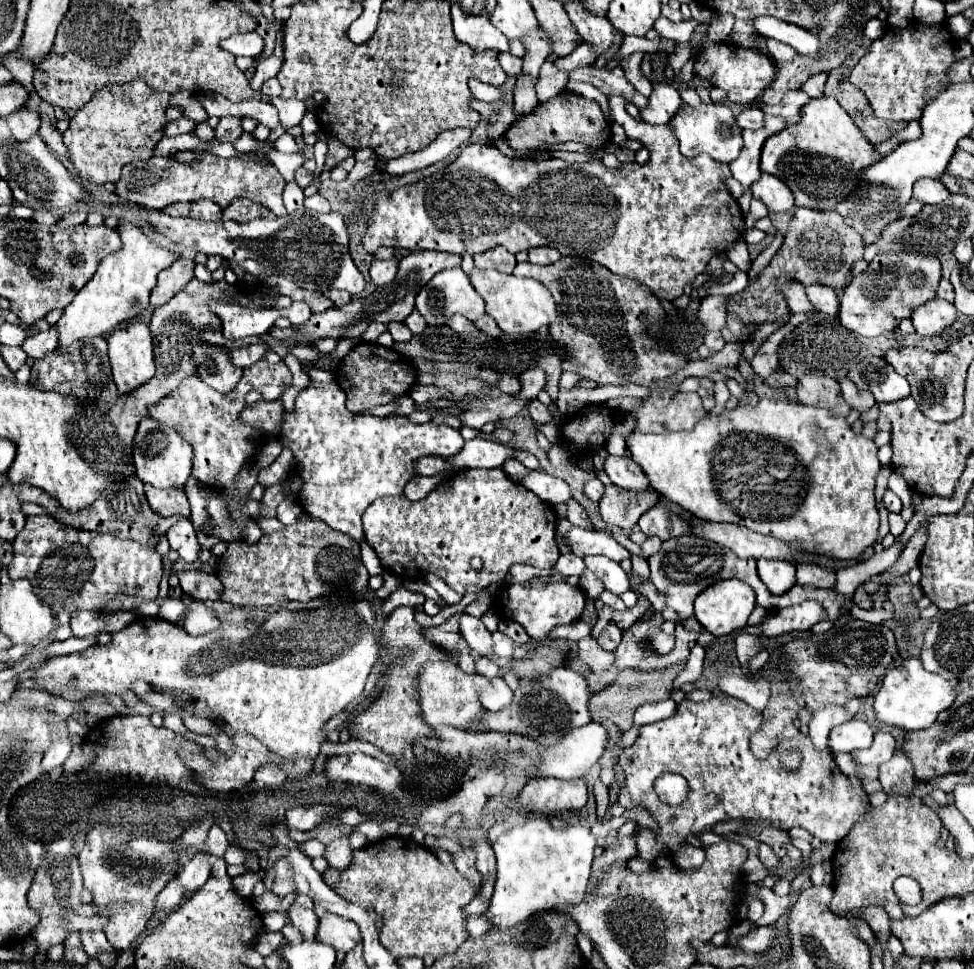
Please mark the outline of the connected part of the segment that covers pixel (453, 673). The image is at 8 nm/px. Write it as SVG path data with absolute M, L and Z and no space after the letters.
M444 661L426 663L418 679L418 691L420 691L422 717L432 727L450 725L458 729L470 729L486 713L486 709L478 699L478 675L468 675L454 663Z

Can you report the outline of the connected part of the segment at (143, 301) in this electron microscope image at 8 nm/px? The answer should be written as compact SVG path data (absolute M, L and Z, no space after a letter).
M120 221L118 233L124 239L124 247L100 261L96 275L76 293L56 323L58 347L70 347L80 339L108 335L116 329L116 325L138 317L148 307L148 297L156 285L158 273L176 261L176 255L172 251L154 245L130 221Z

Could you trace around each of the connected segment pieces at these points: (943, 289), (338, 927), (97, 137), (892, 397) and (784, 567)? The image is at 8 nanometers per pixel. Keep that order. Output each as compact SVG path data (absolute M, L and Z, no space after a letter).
M942 279L942 281L940 281L936 297L938 297L938 299L946 299L948 303L952 303L952 301L954 301L954 289L952 289L952 285L950 285L950 281L948 281L948 279Z
M328 913L326 917L320 919L316 939L334 947L340 953L348 953L362 941L362 935L360 935L360 929L354 921Z
M142 79L128 83L128 87L106 87L98 91L78 109L64 133L64 145L70 149L70 161L76 173L100 185L108 181L116 183L124 165L150 159L152 149L162 139L160 131L166 125L164 111L170 107L168 97L154 93Z
M866 357L848 371L848 379L858 387L870 391L878 403L898 401L910 395L910 385L900 377L882 357Z
M758 559L758 573L764 585L774 593L782 595L792 585L796 585L796 567L788 561L778 559Z

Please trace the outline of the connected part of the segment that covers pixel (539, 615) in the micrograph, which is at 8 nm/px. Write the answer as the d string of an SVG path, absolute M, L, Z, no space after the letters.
M562 581L540 585L534 589L526 587L524 583L512 583L498 595L502 615L506 619L520 623L526 629L526 633L530 635L530 639L538 639L538 641L546 641L550 637L550 631L556 625L568 625L568 623L574 623L576 619L580 619L580 615L584 611L584 601L586 601L586 597L578 585L568 585Z

